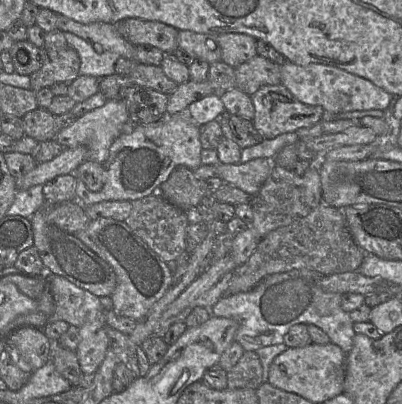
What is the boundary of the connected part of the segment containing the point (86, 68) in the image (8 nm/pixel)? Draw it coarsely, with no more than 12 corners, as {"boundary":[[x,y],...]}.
{"boundary":[[73,33],[64,36],[80,57],[80,75],[115,73],[120,55]]}

